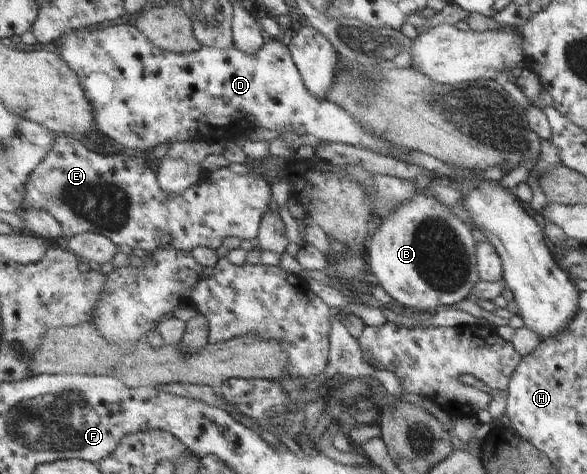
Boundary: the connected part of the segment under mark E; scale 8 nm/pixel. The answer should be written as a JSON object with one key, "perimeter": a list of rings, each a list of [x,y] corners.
{"perimeter":[[[66,135],[58,136],[55,146],[30,175],[22,211],[42,210],[52,214],[62,225],[63,240],[82,233],[98,233],[108,237],[116,246],[140,248],[145,253],[162,248],[191,251],[198,247],[208,247],[218,250],[223,246],[222,240],[229,236],[256,243],[262,218],[270,210],[272,186],[262,177],[240,175],[222,167],[218,174],[205,174],[200,182],[188,187],[188,190],[166,194],[145,156],[138,157],[129,151],[103,156],[86,148],[80,137]]]}

